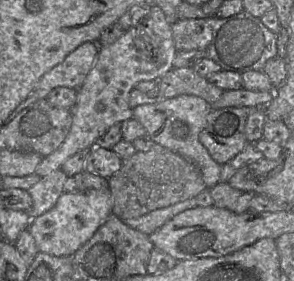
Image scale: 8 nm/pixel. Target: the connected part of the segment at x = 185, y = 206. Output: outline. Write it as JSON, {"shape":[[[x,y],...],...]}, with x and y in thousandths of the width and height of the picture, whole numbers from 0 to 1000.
{"shape":[[[656,701],[592,730],[514,751],[469,776],[418,783],[418,790],[439,808],[510,840],[602,762],[667,733],[667,708]]]}

